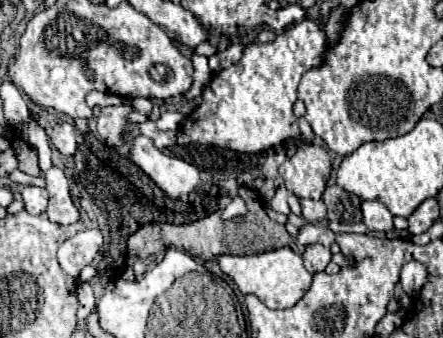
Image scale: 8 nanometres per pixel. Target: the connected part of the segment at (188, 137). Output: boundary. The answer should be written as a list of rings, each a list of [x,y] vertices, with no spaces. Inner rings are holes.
[[[311,19],[289,27],[273,43],[249,43],[239,63],[213,74],[211,83],[203,91],[203,103],[185,119],[177,143],[201,143],[229,147],[239,153],[261,153],[299,137],[297,117],[293,115],[297,85],[305,71],[323,61],[325,43],[325,33]]]

